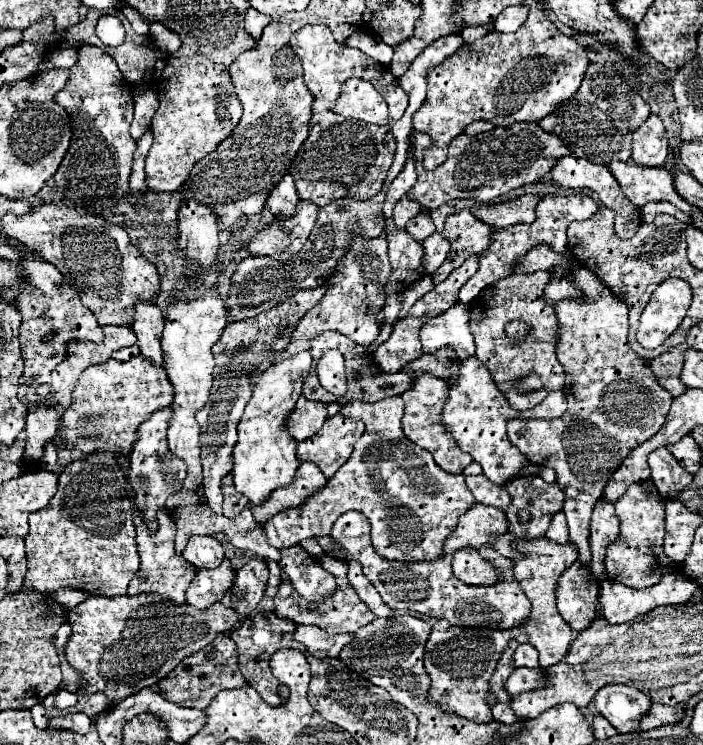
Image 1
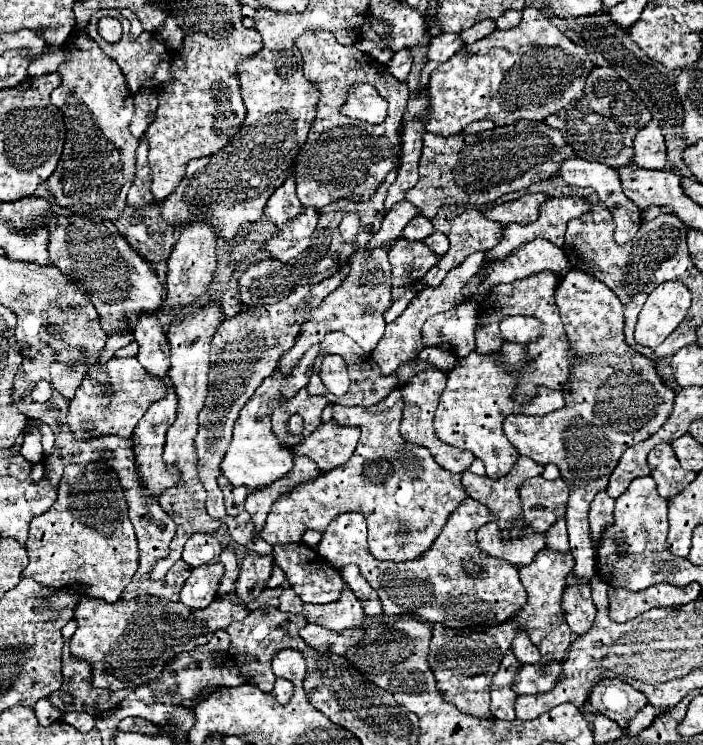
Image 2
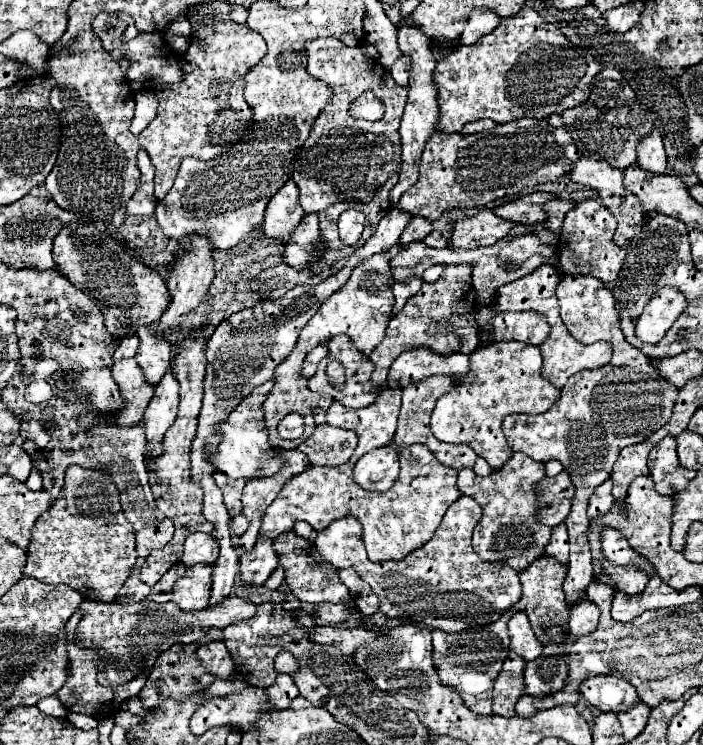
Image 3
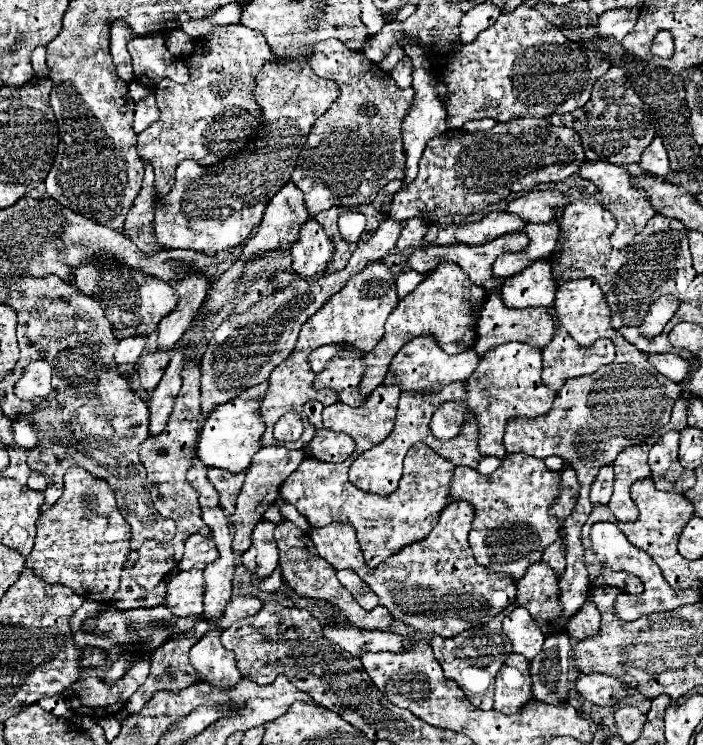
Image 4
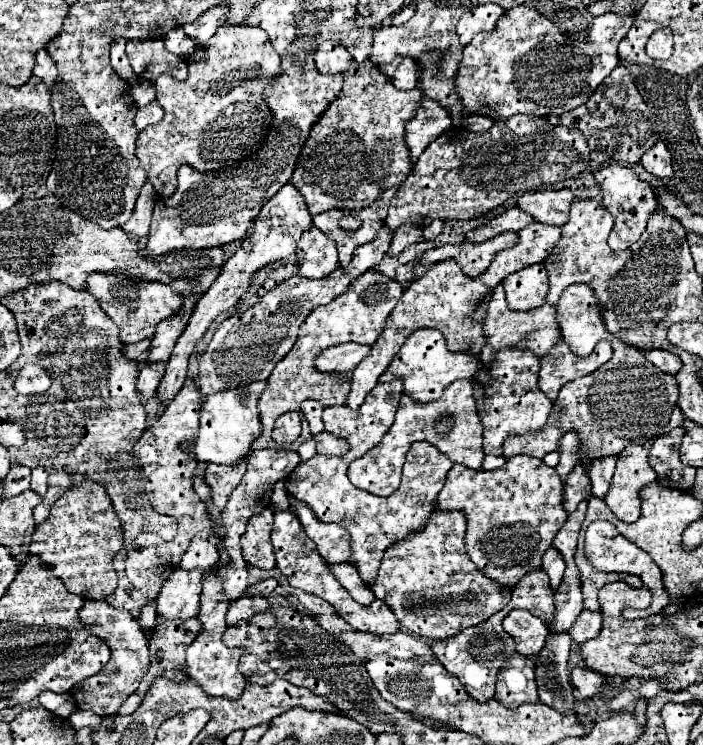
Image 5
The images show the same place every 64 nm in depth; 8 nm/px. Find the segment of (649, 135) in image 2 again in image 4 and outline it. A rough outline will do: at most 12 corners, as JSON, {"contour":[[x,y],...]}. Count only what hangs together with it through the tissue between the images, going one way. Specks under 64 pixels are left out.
{"contour":[[654,136],[642,152],[646,174],[666,178],[670,172],[662,138]]}

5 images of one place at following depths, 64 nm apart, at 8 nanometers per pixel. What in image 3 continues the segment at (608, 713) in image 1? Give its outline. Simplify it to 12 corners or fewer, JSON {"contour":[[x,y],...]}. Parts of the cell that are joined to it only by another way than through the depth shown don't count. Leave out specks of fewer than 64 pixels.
{"contour":[[618,676],[582,682],[582,696],[602,712],[640,704],[636,688]]}

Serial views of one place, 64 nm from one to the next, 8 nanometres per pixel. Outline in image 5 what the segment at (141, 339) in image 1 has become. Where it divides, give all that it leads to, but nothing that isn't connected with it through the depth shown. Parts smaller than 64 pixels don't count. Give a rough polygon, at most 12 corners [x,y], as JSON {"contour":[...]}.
{"contour":[[146,362],[136,388],[152,398],[164,376],[164,362]]}

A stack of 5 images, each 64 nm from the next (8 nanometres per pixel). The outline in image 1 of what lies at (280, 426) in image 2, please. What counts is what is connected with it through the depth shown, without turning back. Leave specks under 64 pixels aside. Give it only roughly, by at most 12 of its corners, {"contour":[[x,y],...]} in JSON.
{"contour":[[300,396],[286,422],[300,440],[318,432],[328,418],[320,402]]}

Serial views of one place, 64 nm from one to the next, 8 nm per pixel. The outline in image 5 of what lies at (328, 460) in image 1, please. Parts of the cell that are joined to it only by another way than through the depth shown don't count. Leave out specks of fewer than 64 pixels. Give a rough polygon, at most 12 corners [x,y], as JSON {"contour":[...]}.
{"contour":[[330,432],[314,436],[316,452],[342,456],[348,442]]}

